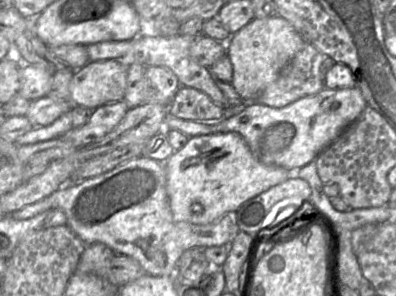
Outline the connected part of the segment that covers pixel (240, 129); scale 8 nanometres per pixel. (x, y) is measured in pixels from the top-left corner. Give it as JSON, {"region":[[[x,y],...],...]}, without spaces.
{"region":[[[357,85],[341,89],[324,87],[320,92],[302,97],[282,108],[273,108],[254,101],[246,104],[239,114],[223,117],[221,120],[184,120],[168,113],[164,129],[178,130],[189,137],[235,132],[243,137],[260,162],[298,171],[316,160],[326,147],[337,140],[366,106],[367,102]]]}

